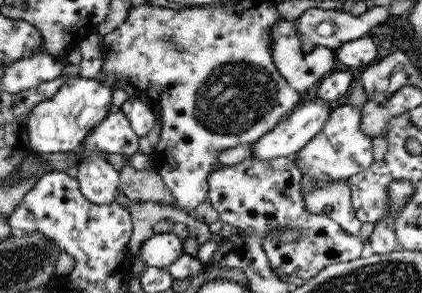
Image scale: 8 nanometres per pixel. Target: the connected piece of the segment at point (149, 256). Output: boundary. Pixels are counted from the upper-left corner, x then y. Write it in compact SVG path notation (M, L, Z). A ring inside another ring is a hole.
M174 233L154 234L140 244L137 255L149 267L166 268L185 253L182 242Z

